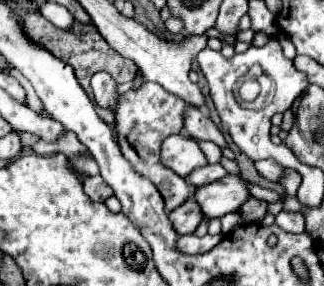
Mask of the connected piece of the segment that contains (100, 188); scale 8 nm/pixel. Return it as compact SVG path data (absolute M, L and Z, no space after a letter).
M101 176L87 178L87 180L83 182L83 188L85 188L85 194L87 194L93 202L105 202L109 196L113 196L113 190L103 182Z

